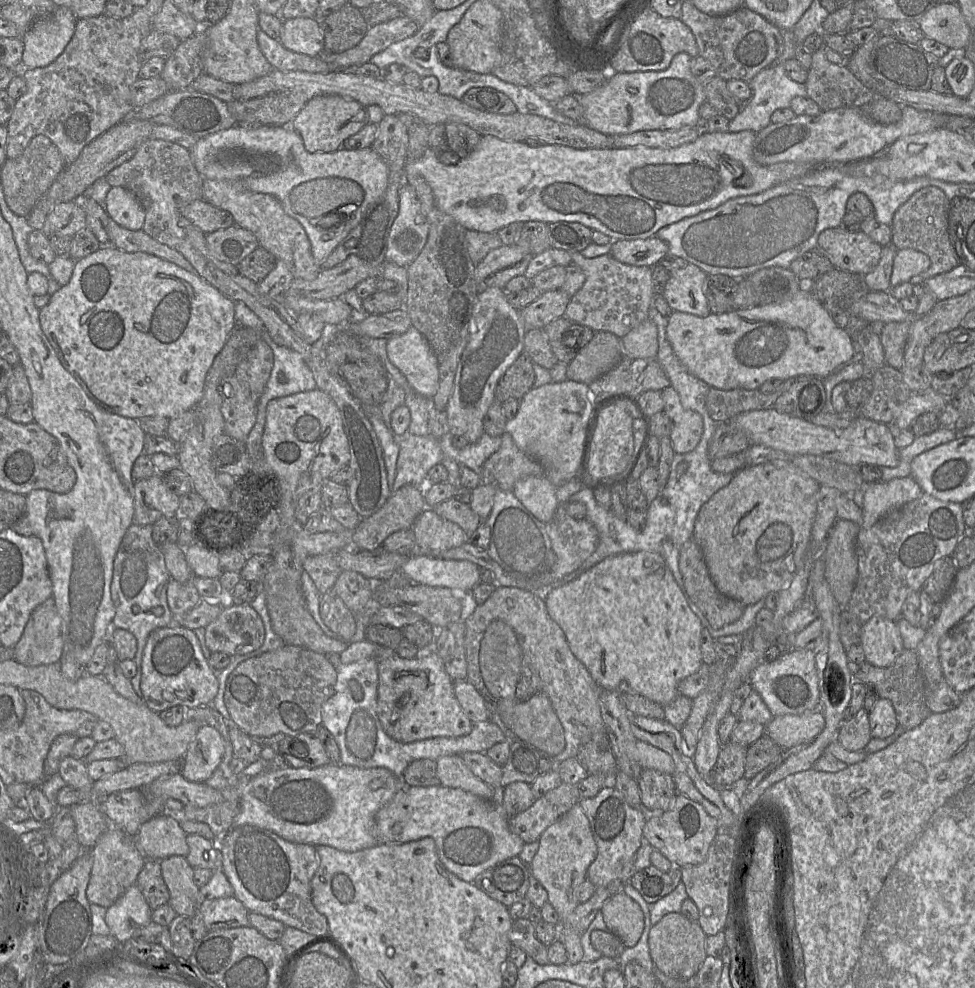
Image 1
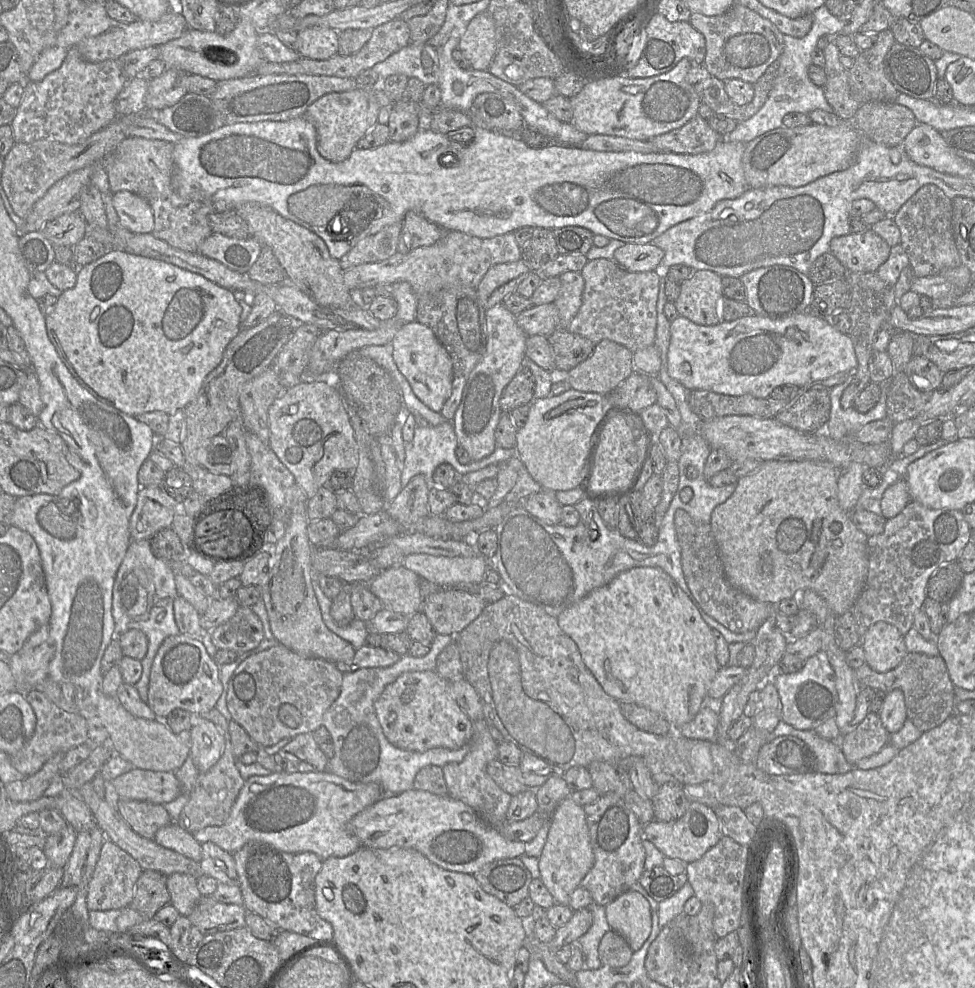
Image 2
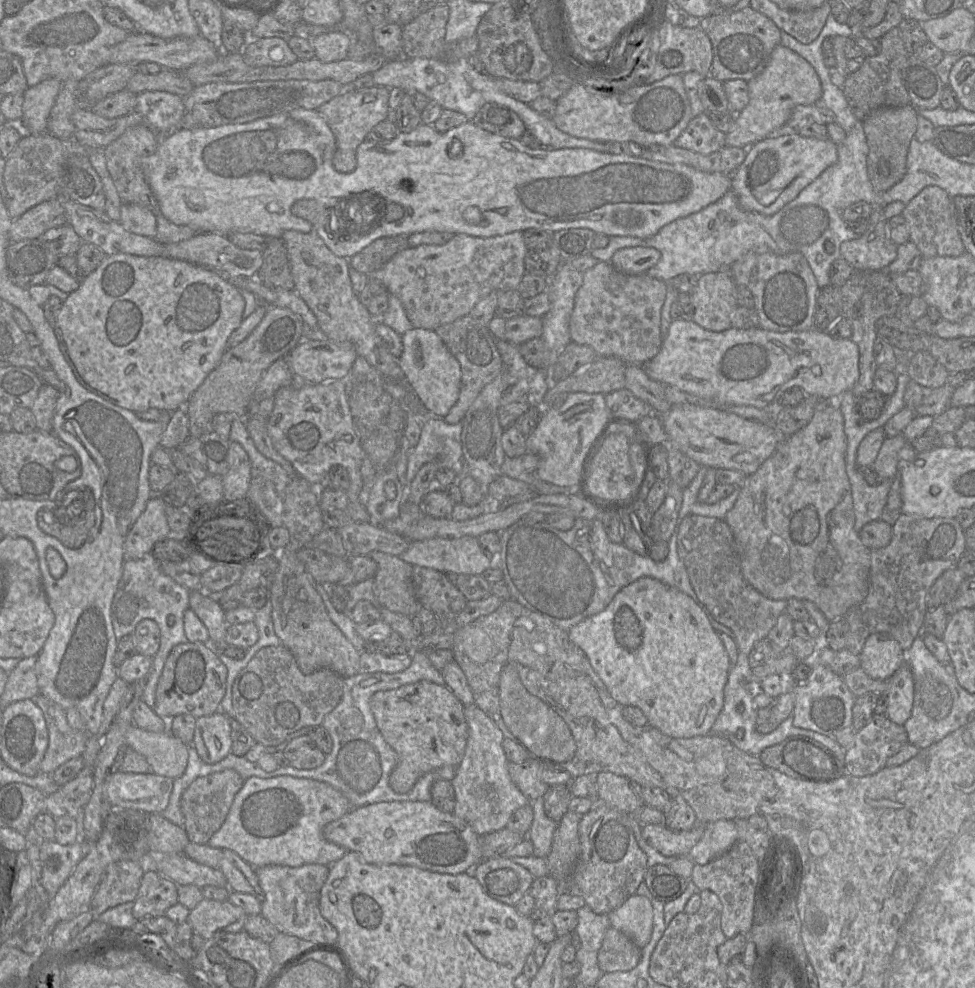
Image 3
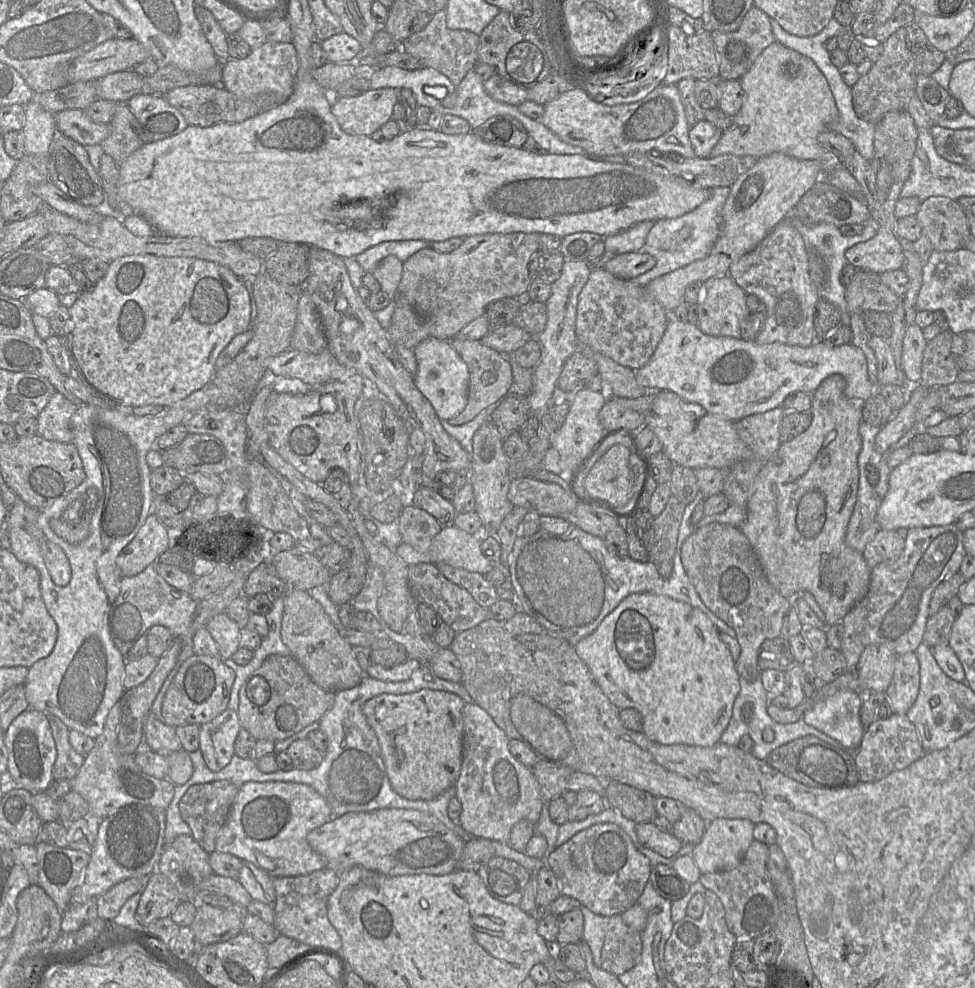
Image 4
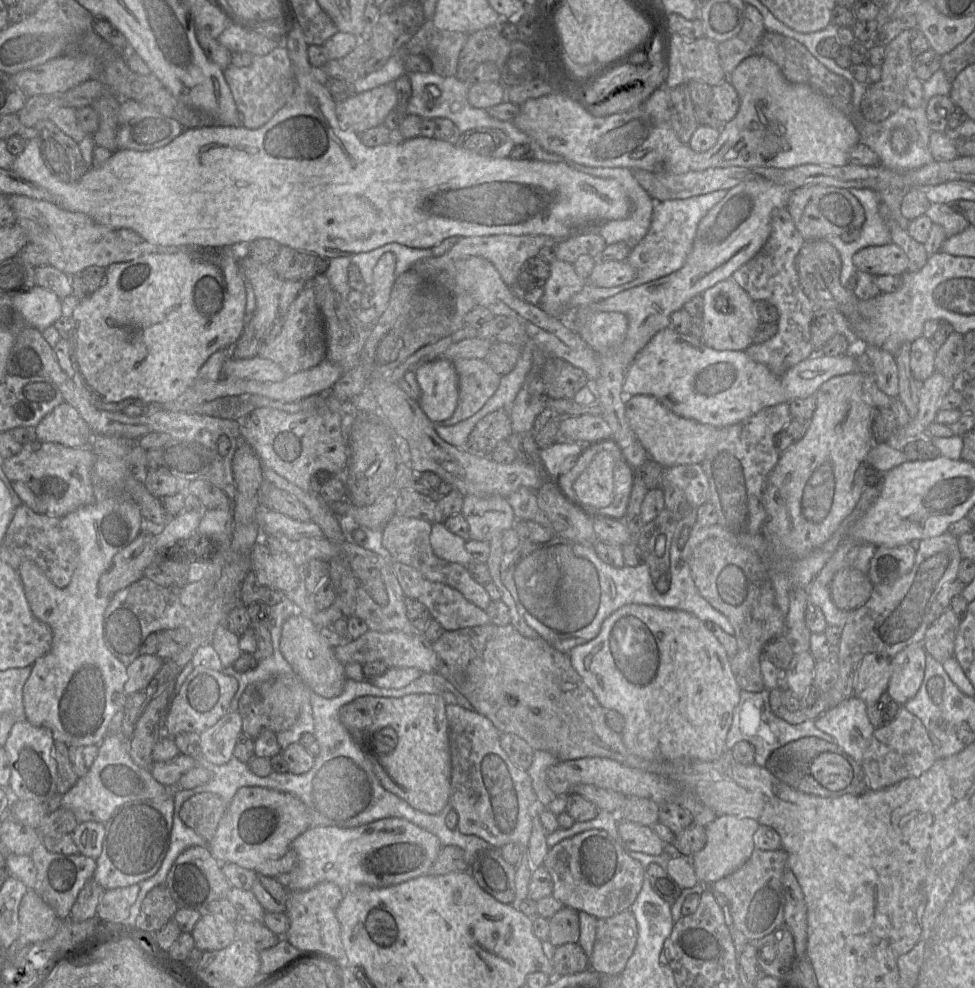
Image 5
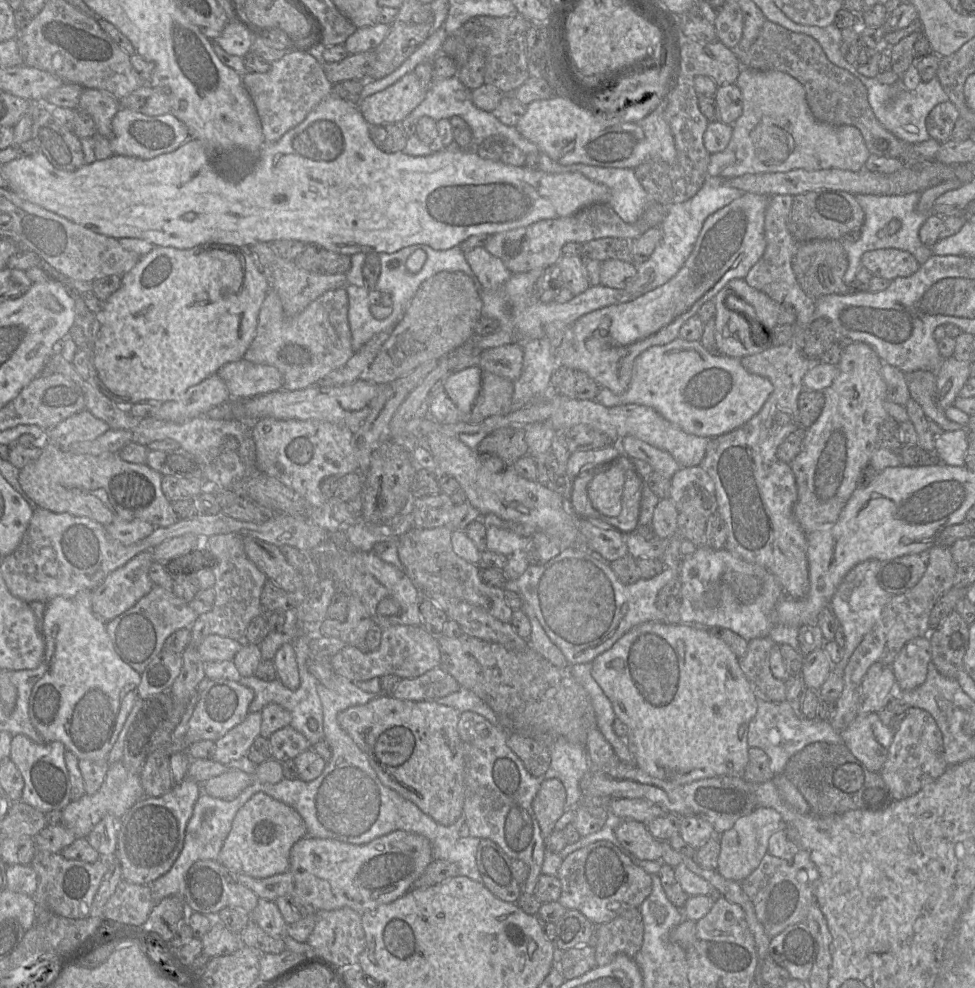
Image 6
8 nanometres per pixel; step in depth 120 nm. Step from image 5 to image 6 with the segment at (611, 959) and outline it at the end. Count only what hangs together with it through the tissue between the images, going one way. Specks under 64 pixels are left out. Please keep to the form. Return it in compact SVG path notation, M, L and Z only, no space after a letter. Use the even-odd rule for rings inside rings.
M639 907L627 909L610 922L596 926L593 941L596 964L606 965L620 953L634 957L642 946L643 930Z

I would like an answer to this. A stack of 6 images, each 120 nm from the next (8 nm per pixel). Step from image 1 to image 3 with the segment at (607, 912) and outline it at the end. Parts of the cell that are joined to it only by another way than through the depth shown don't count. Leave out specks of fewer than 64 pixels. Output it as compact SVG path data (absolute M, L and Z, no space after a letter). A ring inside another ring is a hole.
M637 893L607 914L610 925L629 936L639 948L649 942L653 929L653 907L649 899Z

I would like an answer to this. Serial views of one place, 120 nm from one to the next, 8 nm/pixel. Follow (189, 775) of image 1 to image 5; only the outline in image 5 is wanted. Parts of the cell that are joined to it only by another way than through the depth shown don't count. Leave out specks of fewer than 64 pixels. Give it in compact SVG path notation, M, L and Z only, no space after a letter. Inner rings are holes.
M230 711L215 725L201 733L201 755L215 764L226 764L234 757L237 739L242 732L239 711Z

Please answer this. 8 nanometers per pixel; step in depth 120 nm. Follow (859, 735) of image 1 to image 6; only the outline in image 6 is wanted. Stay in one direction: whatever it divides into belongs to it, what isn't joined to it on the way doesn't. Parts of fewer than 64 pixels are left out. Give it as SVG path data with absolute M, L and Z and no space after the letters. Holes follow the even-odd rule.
M909 707L894 736L887 759L879 771L894 800L916 794L921 788L940 777L947 769L944 759L943 738L934 718L926 710Z

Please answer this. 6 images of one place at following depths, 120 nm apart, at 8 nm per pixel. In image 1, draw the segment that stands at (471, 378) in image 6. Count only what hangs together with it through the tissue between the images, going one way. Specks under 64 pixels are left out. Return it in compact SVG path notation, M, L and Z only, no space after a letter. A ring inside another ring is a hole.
M411 326L405 333L388 340L387 353L412 389L432 400L439 386L439 368L424 335Z

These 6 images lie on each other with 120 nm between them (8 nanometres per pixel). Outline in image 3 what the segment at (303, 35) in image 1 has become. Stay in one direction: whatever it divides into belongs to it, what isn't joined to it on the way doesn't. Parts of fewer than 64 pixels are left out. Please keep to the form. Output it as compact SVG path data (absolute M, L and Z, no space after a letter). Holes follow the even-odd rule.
M329 30L311 38L315 58L335 62L348 57L353 38L345 30Z

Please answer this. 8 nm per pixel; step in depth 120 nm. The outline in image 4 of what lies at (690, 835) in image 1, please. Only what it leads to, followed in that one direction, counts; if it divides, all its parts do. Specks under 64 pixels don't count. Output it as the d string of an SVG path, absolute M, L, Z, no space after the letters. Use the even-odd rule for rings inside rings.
M652 822L638 823L635 826L639 842L659 855L670 858L683 846L673 834L658 829Z

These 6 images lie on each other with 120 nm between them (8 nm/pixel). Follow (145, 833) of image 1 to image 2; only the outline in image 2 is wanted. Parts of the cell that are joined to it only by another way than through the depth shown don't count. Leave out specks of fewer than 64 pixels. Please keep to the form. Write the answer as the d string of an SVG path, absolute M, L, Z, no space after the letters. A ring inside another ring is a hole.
M177 822L160 828L153 839L157 844L174 850L196 862L202 859L201 843L193 834L183 829Z

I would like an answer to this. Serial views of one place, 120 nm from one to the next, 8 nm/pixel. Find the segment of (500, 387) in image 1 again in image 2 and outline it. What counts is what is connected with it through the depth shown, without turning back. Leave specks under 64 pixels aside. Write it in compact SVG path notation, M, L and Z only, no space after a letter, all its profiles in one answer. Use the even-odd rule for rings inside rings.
M521 366L501 394L499 400L501 412L509 413L519 406L531 404L534 400L533 392L534 377L529 368Z

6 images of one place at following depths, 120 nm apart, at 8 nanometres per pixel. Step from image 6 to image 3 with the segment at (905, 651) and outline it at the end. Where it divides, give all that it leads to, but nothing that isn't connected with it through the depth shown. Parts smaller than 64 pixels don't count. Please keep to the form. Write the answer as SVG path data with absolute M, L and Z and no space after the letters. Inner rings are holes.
M902 665L889 679L886 697L886 716L903 725L911 716L914 701L914 679L911 669Z

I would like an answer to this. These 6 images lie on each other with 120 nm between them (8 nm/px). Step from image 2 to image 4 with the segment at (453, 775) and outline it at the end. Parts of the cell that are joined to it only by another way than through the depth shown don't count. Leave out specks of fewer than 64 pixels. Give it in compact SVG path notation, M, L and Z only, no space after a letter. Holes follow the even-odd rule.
M465 703L463 718L463 752L460 774L455 784L456 797L461 803L458 824L473 838L506 843L512 827L521 820L527 820L534 826L538 822L545 804L540 787L530 767L522 765L509 752L509 738L500 729L491 716L475 703Z

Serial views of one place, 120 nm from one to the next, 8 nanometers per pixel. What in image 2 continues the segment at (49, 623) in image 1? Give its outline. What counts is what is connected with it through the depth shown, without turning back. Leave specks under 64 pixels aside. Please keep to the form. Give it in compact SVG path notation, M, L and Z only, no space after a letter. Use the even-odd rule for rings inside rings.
M49 625L35 631L22 648L10 656L9 666L17 683L17 690L24 694L48 677L49 664L54 655L54 644Z

